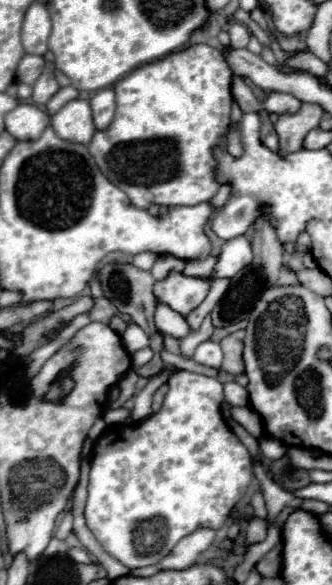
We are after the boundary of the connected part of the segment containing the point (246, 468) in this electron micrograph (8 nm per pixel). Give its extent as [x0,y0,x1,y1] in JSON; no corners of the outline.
[83,370,253,568]

